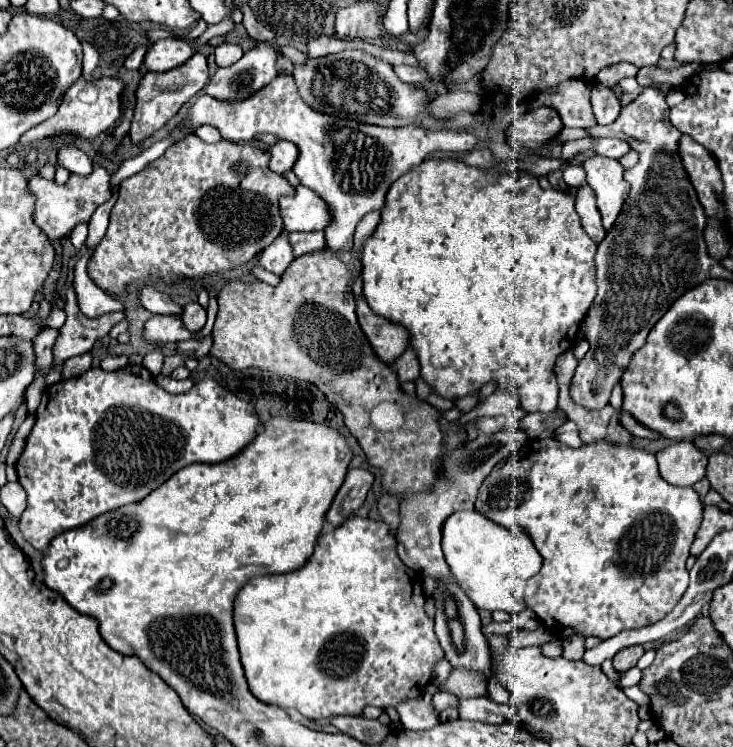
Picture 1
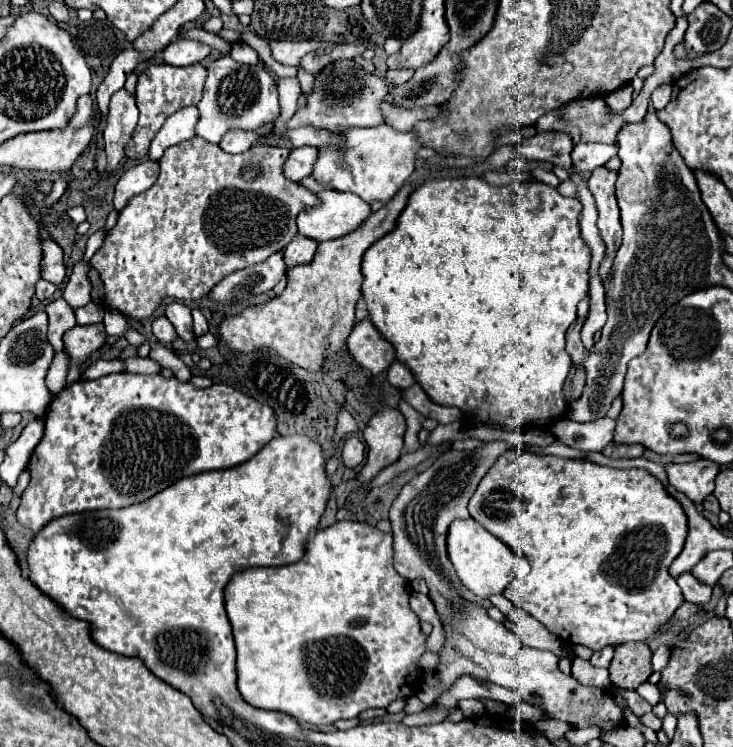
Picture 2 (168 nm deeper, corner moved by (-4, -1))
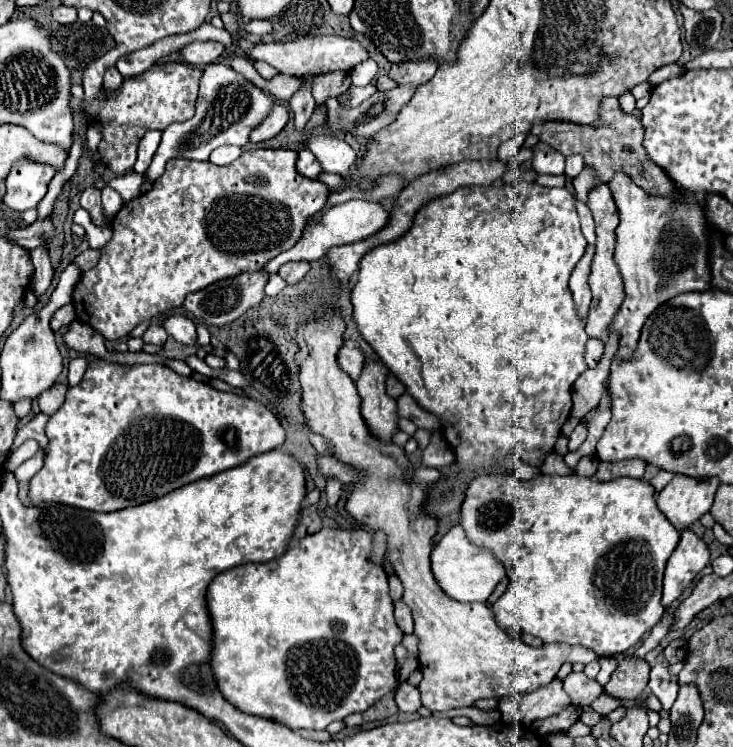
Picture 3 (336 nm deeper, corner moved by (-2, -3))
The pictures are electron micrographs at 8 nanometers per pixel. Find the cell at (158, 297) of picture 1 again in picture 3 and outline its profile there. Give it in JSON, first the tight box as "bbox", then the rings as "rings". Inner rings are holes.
{"bbox":[163,315,197,345],"rings":[[[169,315],[165,321],[163,321],[163,327],[165,331],[177,341],[177,343],[183,343],[183,345],[195,345],[197,343],[197,333],[195,333],[195,325],[189,317],[185,315]]]}

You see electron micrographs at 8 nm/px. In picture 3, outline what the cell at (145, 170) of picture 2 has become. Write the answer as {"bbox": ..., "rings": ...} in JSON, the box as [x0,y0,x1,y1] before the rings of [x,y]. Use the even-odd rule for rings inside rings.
{"bbox":[145,63,275,183],"rings":[[[211,63],[205,67],[201,83],[199,83],[199,99],[197,111],[189,121],[169,125],[163,131],[161,145],[153,157],[153,163],[145,171],[145,181],[153,183],[165,171],[167,159],[183,157],[183,159],[209,159],[211,151],[221,145],[237,145],[245,147],[249,143],[251,131],[267,119],[267,113],[275,107],[275,101],[269,93],[255,87],[249,79],[237,73],[233,67],[223,63]]]}

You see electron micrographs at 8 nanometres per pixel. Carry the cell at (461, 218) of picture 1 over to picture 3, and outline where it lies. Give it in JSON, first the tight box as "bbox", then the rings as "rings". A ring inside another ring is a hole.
{"bbox":[351,181,587,469],"rings":[[[517,181],[515,185],[503,187],[463,187],[445,197],[437,197],[423,205],[411,229],[385,245],[371,249],[359,263],[359,279],[351,291],[353,303],[353,321],[361,331],[363,339],[375,349],[387,369],[407,387],[407,393],[429,413],[439,415],[443,421],[443,431],[451,447],[455,449],[457,463],[463,469],[497,469],[507,467],[499,459],[517,459],[529,465],[539,465],[543,457],[553,449],[563,423],[571,411],[571,387],[575,379],[587,369],[583,361],[587,333],[583,321],[579,321],[573,305],[573,295],[569,289],[569,277],[583,257],[587,247],[585,237],[581,235],[579,217],[575,211],[575,197],[563,189],[549,189],[537,183]]]}

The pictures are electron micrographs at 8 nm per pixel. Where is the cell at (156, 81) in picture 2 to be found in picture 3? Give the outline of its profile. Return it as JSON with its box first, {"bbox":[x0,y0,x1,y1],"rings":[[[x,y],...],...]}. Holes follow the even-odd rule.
{"bbox":[85,63,201,175],"rings":[[[155,63],[155,67],[147,69],[145,73],[133,79],[125,79],[117,93],[105,91],[103,99],[85,107],[85,119],[95,115],[103,123],[103,139],[99,143],[99,153],[113,173],[123,175],[133,169],[139,139],[147,131],[163,131],[175,121],[187,121],[193,117],[199,79],[201,69],[197,67],[185,63]]]}

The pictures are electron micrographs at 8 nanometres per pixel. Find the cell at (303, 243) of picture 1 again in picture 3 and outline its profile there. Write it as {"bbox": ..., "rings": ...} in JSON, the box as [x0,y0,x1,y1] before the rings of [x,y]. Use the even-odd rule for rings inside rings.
{"bbox":[279,261,311,285],"rings":[[[289,261],[279,267],[279,275],[287,281],[287,285],[293,285],[293,283],[299,283],[309,269],[311,269],[311,263],[307,261]]]}

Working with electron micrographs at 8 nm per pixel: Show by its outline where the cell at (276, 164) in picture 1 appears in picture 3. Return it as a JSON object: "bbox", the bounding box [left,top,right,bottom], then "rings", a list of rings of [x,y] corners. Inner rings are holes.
{"bbox":[297,149,321,179],"rings":[[[301,149],[301,151],[299,151],[297,171],[299,171],[303,177],[307,177],[307,179],[317,179],[317,175],[321,173],[321,165],[319,165],[317,157],[315,157],[309,149]]]}

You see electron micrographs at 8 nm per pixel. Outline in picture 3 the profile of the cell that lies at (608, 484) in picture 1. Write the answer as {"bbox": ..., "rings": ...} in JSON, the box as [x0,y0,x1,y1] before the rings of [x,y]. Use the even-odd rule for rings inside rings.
{"bbox":[461,473,679,657],"rings":[[[483,473],[477,475],[467,489],[467,497],[461,505],[461,527],[465,529],[467,537],[479,545],[479,547],[487,547],[493,551],[493,555],[505,565],[507,575],[509,575],[509,589],[505,591],[505,595],[501,595],[497,599],[497,603],[493,605],[493,613],[495,613],[495,621],[499,623],[499,627],[503,629],[515,629],[515,631],[523,631],[523,633],[531,633],[535,637],[539,637],[543,643],[567,643],[567,645],[583,645],[593,649],[599,657],[611,657],[615,653],[625,653],[629,651],[629,647],[637,645],[651,629],[653,625],[657,625],[665,613],[663,607],[663,571],[665,571],[665,563],[671,557],[671,553],[675,551],[677,543],[679,543],[679,531],[675,531],[675,527],[671,527],[669,519],[665,519],[665,515],[659,511],[657,503],[655,503],[655,489],[649,481],[645,479],[635,479],[635,477],[619,477],[619,479],[611,479],[611,481],[597,481],[597,479],[589,479],[589,477],[581,477],[581,475],[545,475],[539,473],[529,481],[519,481],[513,477],[513,473]]]}

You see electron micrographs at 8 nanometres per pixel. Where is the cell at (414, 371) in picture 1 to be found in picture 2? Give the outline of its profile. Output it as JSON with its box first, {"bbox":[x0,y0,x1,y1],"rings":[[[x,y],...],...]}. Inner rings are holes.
{"bbox":[387,361,415,389],"rings":[[[395,361],[395,363],[387,369],[387,381],[389,381],[393,387],[397,387],[397,389],[407,389],[407,387],[411,387],[411,385],[415,383],[415,377],[413,377],[413,373],[411,373],[403,363]]]}

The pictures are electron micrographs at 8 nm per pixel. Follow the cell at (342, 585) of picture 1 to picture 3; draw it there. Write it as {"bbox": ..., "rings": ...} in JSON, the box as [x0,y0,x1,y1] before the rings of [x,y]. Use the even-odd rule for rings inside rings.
{"bbox":[207,529,403,729],"rings":[[[321,529],[313,535],[307,535],[299,541],[297,547],[291,547],[287,555],[281,559],[275,559],[275,563],[245,563],[239,567],[233,567],[225,573],[219,573],[215,581],[207,589],[207,603],[209,613],[213,621],[213,657],[211,667],[217,679],[217,685],[223,693],[223,697],[229,699],[237,709],[243,713],[267,717],[285,723],[291,729],[325,729],[331,721],[345,719],[351,713],[361,713],[369,709],[375,701],[379,701],[383,695],[391,693],[397,685],[395,677],[395,647],[403,639],[403,631],[397,627],[393,617],[393,601],[389,597],[389,583],[385,571],[373,563],[371,559],[373,551],[373,533],[363,529]]]}

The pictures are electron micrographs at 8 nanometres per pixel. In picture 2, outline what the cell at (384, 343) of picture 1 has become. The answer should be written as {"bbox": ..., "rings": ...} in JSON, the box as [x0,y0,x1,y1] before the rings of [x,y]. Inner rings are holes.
{"bbox":[347,321,395,375],"rings":[[[371,321],[355,323],[355,329],[347,339],[347,347],[351,359],[369,375],[379,375],[395,359],[393,347],[381,339]]]}

